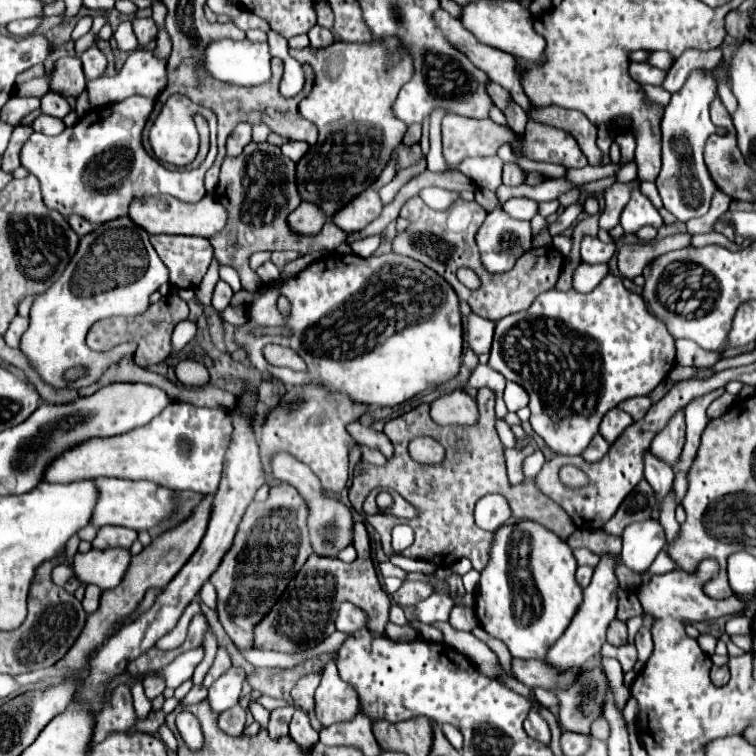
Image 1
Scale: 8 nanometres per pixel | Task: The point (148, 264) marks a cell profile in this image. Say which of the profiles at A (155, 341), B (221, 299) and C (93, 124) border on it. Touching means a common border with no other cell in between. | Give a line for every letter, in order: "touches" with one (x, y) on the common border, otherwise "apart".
A: touches (117, 344)
B: apart
C: touches (110, 219)

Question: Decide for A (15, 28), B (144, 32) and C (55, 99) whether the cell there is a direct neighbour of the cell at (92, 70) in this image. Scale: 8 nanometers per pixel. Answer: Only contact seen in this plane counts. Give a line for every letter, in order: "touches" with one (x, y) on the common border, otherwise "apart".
A: apart
B: apart
C: apart

